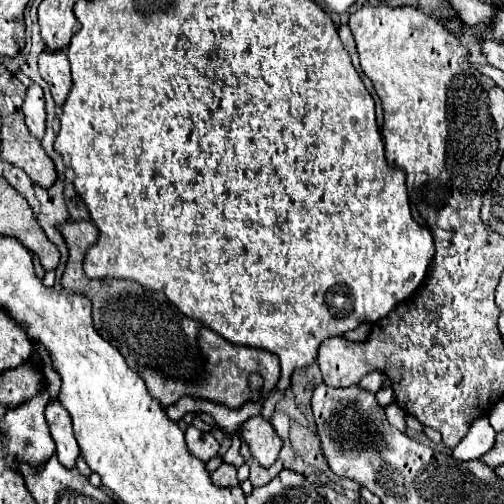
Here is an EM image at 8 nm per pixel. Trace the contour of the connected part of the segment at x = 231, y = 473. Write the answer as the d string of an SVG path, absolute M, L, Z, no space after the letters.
M222 463L210 477L212 477L212 483L218 487L236 487L238 485L236 469L232 465L226 465L226 463Z

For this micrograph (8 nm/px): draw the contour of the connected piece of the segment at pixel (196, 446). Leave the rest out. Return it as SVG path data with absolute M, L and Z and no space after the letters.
M188 427L188 431L186 431L186 447L194 457L198 457L204 463L208 459L216 457L218 449L220 449L218 441L210 433L202 433L196 427Z

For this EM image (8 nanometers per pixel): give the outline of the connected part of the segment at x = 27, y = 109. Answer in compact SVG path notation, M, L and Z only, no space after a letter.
M32 83L28 87L22 111L26 115L26 125L30 129L30 133L36 139L42 139L44 129L46 129L46 111L44 111L44 95L42 95L42 87Z

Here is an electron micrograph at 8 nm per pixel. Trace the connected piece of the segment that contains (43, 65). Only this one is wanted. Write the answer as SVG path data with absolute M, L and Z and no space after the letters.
M44 49L38 59L40 75L48 83L52 97L56 105L64 105L70 89L72 89L72 77L70 77L70 61L66 57L66 51L50 51Z

